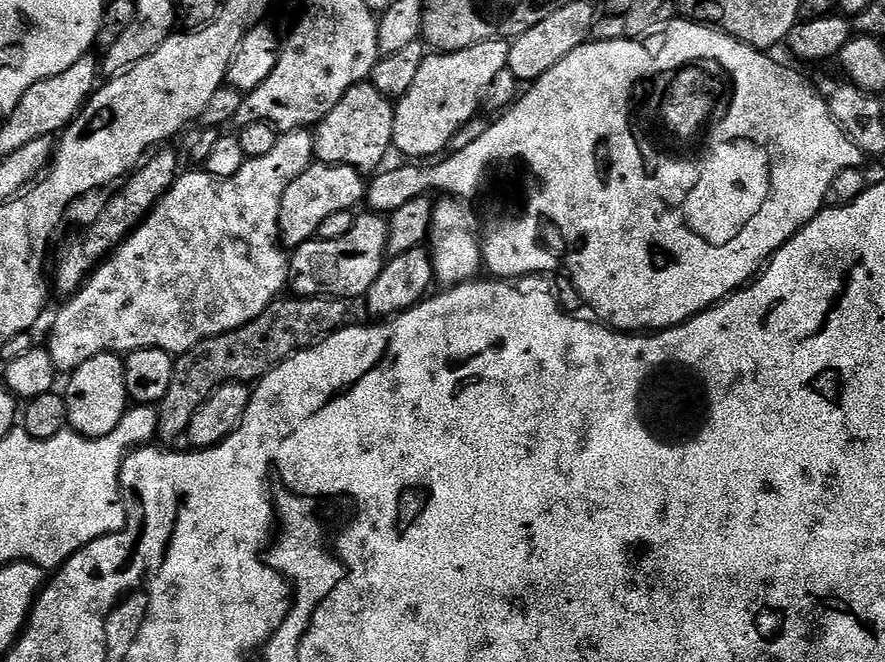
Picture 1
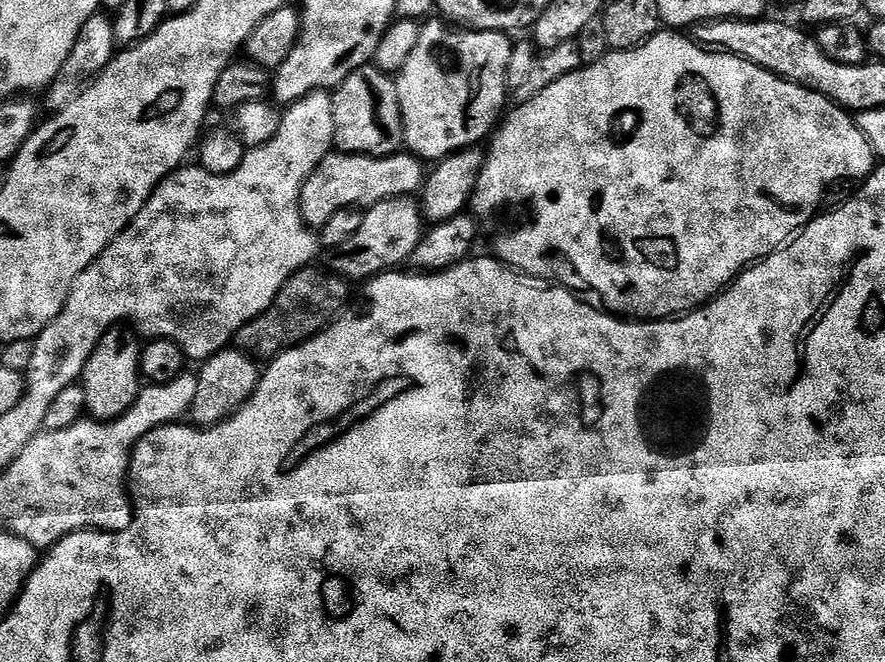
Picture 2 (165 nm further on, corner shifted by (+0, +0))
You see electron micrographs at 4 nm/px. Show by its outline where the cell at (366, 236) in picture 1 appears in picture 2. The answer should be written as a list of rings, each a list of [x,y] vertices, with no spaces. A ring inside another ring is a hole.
[[[416,196],[386,198],[373,208],[367,209],[362,218],[362,227],[343,246],[331,249],[327,267],[345,281],[367,282],[374,276],[407,265],[412,259],[418,242],[426,231],[424,213]]]

